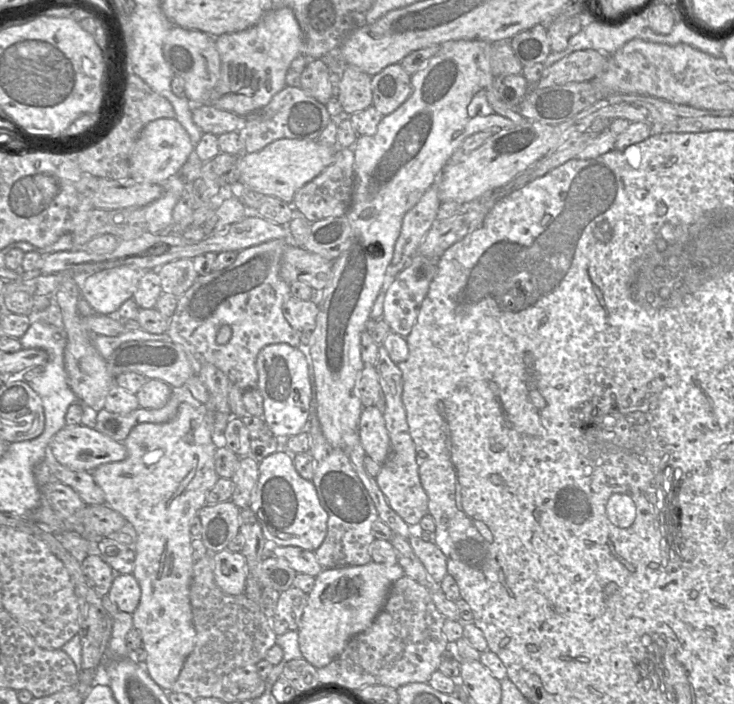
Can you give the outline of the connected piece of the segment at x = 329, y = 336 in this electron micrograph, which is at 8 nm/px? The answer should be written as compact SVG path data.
M457 40L454 42L443 43L442 45L442 50L438 55L431 58L421 70L411 75L412 94L410 97L393 113L383 116L374 135L360 135L354 146L351 148L355 157L354 188L351 205L344 215L351 227L350 246L348 249L343 251L341 255L333 260L332 276L326 287L321 291L315 290L312 301L318 305L319 312L316 317L316 326L308 338L308 345L306 347L312 359L314 370L317 417L325 438L335 447L347 449L350 445L358 442L359 421L361 413L364 409L357 394L357 380L361 371L365 367L361 358L361 334L365 330L366 322L370 319L370 312L373 304L382 289L386 269L392 259L395 243L399 237L405 214L419 201L422 195L430 187L435 185L442 169L467 137L490 128L512 128L518 125L523 125L528 121L521 114L519 114L516 108L511 108L503 104L495 96L495 91L493 89L495 76L493 75L491 69L491 43L480 40Z

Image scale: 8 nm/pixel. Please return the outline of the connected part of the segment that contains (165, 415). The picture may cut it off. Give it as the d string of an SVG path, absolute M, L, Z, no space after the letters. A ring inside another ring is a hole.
M183 386L172 388L171 395L162 408L148 409L138 408L126 414L119 414L101 409L97 412L95 430L110 437L111 439L123 442L130 431L141 423L167 423L172 421L182 402L203 410L203 404L193 397L190 391Z

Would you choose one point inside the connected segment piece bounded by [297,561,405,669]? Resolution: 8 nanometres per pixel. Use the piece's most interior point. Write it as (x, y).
(344, 602)

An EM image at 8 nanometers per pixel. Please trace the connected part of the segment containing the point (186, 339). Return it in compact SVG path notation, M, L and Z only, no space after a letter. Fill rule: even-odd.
M285 238L243 249L237 253L234 263L227 268L198 275L192 286L178 297L176 309L170 317L166 333L171 341L181 345L201 364L215 365L227 375L232 385L243 391L257 388L256 359L265 346L286 343L302 349L302 336L288 323L283 314L286 300L293 296L290 292L290 284L280 275L280 268L283 254L291 243L289 238ZM223 325L231 327L232 336L228 343L219 344L217 334Z

